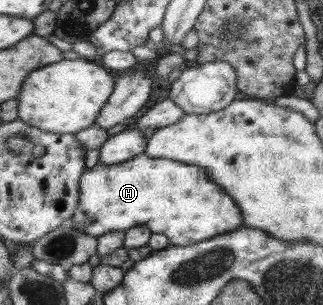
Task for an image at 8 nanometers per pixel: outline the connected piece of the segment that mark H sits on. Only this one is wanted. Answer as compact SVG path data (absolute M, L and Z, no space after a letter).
M144 152L122 163L108 165L98 162L83 174L79 187L78 208L69 221L75 230L89 236L99 237L117 230L126 231L147 222L151 232L165 234L170 245L189 246L241 226L241 214L233 198L229 198L217 184L209 182L209 174L205 169L171 159L151 158Z

